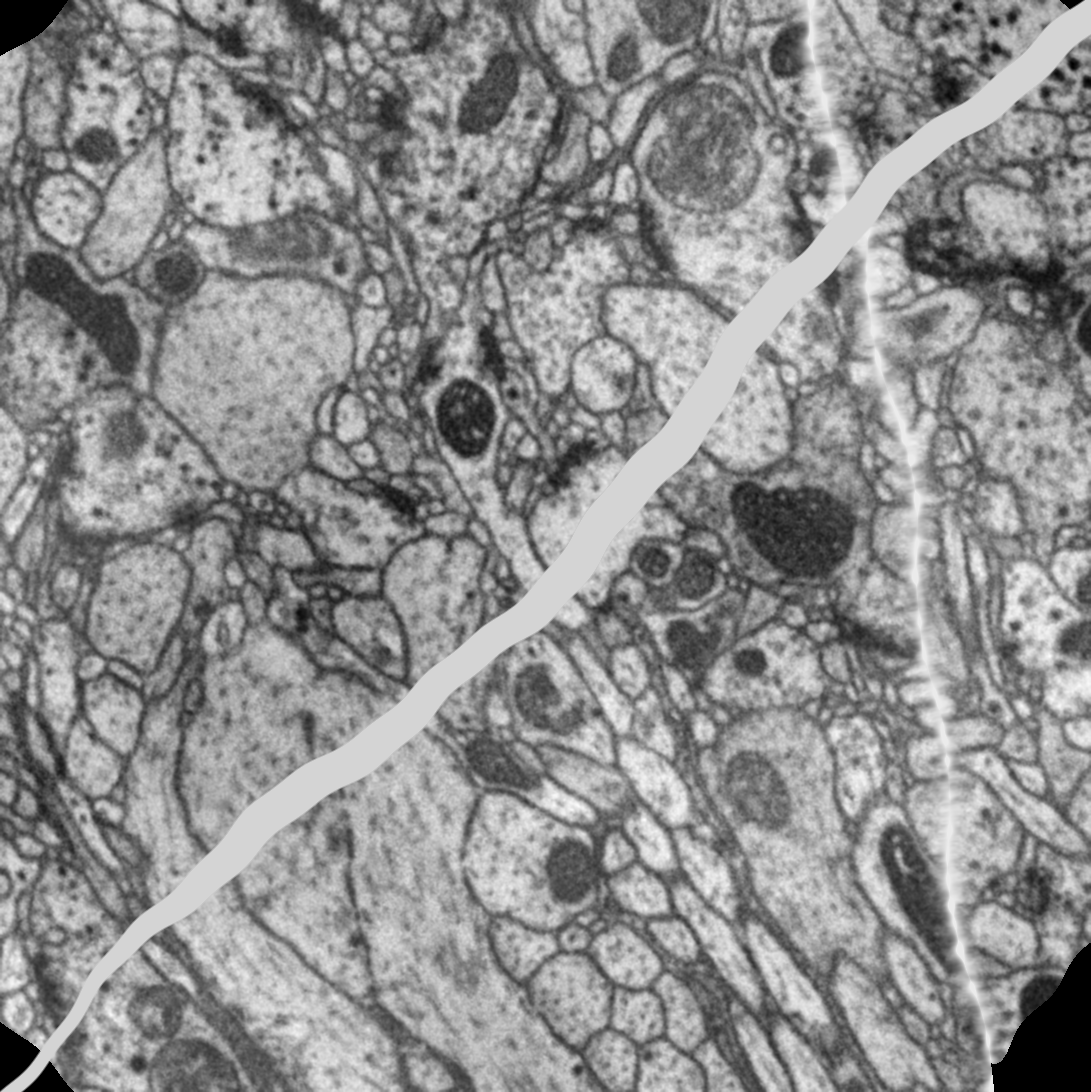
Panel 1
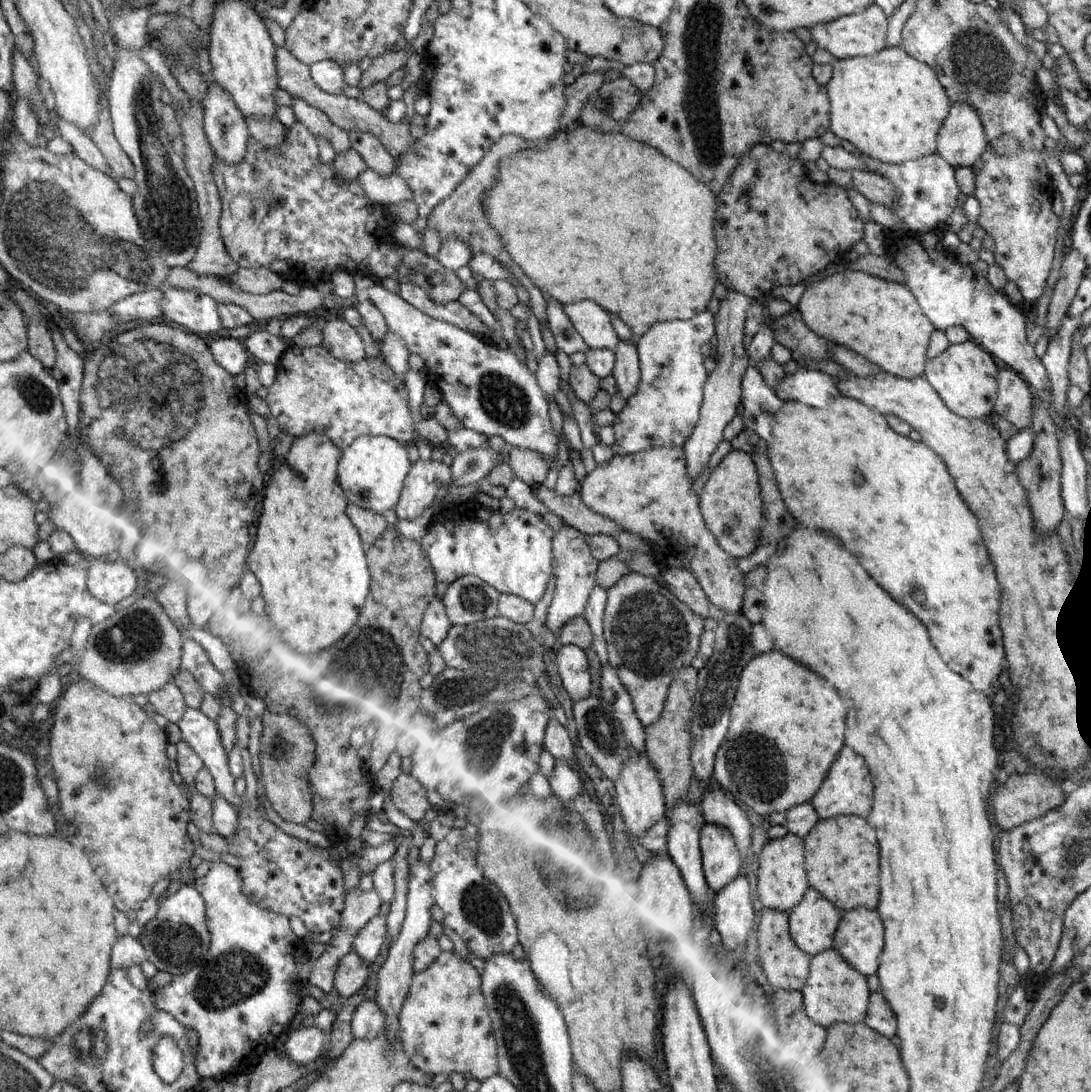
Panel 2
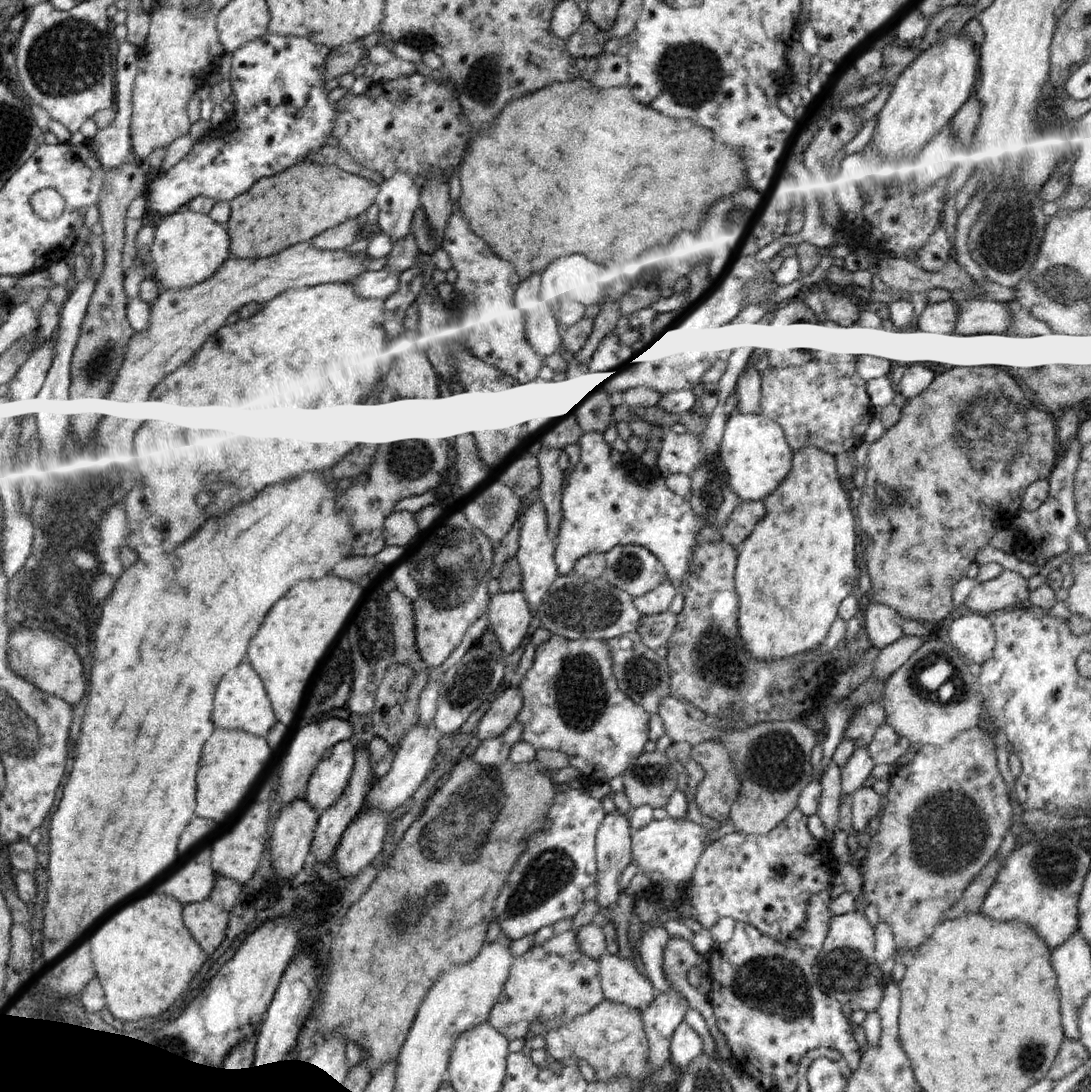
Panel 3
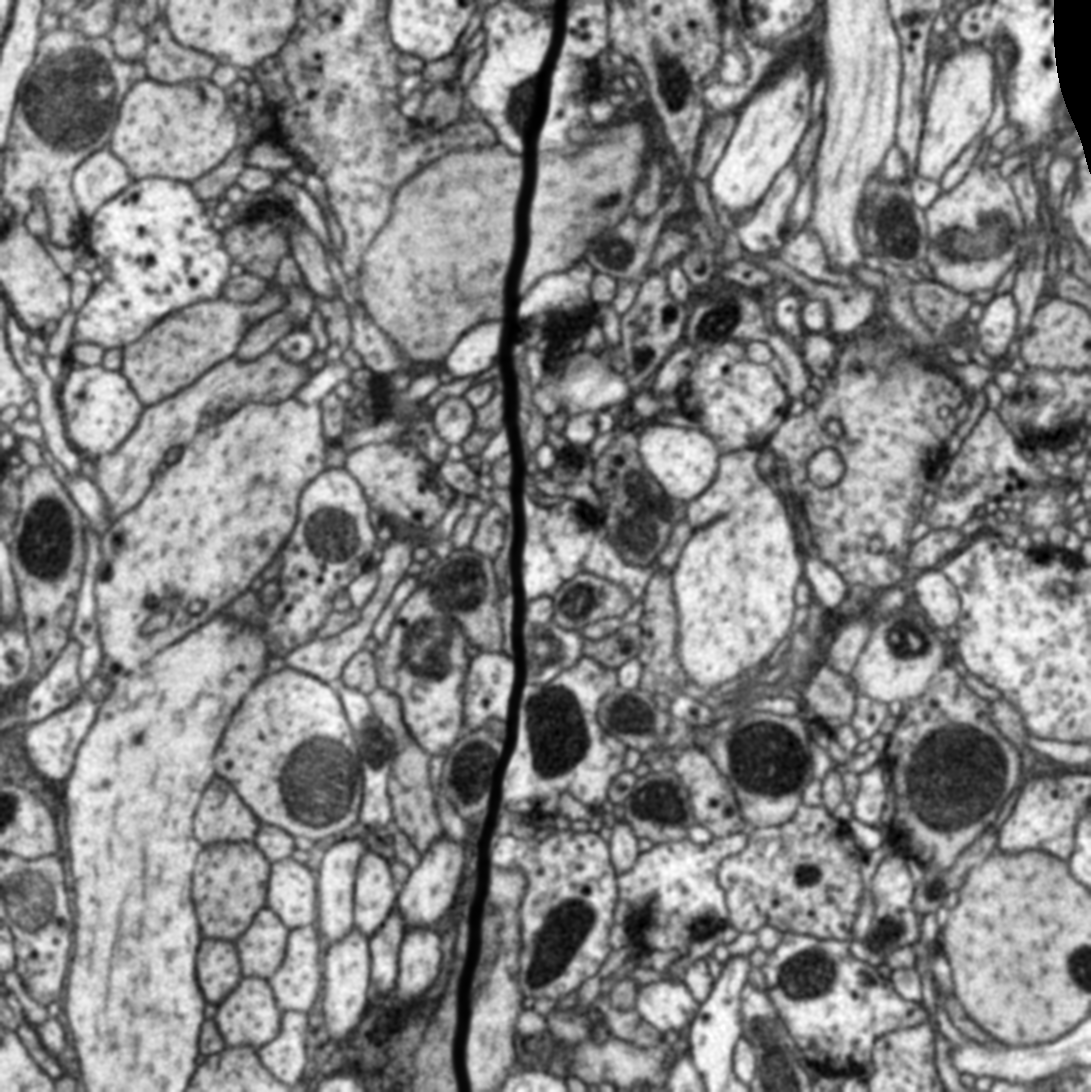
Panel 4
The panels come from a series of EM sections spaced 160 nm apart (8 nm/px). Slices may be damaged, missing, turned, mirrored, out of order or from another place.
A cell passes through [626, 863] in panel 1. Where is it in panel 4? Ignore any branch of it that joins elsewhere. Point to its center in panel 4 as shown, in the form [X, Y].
[337, 870]

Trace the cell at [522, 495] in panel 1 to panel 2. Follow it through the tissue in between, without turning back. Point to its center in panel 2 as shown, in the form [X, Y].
[569, 510]

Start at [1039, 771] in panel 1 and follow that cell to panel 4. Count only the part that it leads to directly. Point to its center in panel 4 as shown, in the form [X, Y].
[667, 1005]

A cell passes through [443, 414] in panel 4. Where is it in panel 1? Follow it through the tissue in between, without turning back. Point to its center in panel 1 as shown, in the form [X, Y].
[329, 456]

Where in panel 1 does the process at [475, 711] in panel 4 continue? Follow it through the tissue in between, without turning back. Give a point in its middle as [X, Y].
[628, 667]

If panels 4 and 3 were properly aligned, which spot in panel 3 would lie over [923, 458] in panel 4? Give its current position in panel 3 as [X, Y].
[994, 508]

